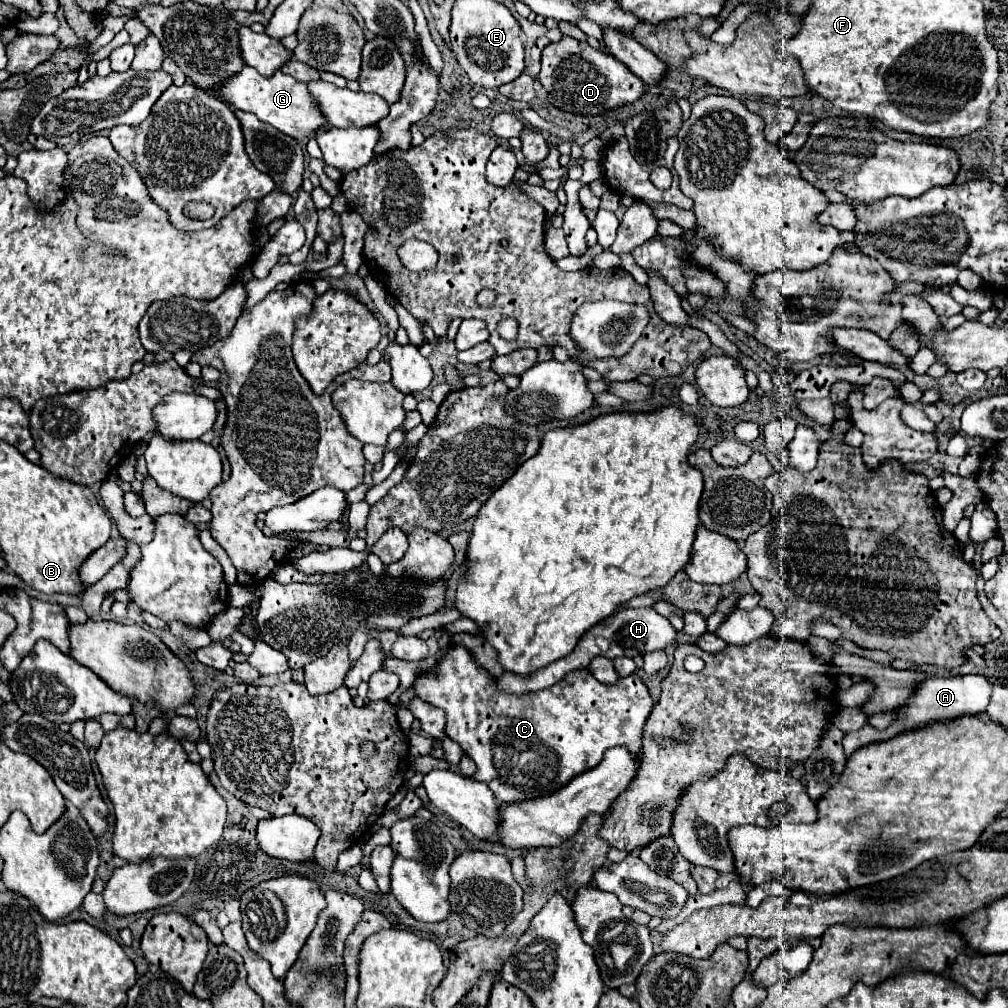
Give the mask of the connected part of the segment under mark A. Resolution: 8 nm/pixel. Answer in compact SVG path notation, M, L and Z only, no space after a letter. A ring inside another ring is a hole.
M969 674L969 676L933 676L915 692L915 696L911 698L911 702L905 708L899 708L899 720L893 726L889 726L887 730L875 730L873 726L867 724L857 732L845 734L845 738L843 738L845 754L851 756L861 746L893 738L901 732L913 730L917 726L925 726L935 720L951 720L951 718L959 718L965 714L985 714L989 696L991 696L991 684L983 676L973 676L973 674Z

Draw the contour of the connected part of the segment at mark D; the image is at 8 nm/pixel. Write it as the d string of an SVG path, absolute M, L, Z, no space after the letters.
M563 36L559 42L549 44L541 56L541 72L537 76L541 86L549 92L547 102L563 112L581 116L599 116L623 104L633 104L645 94L645 84L611 54L591 48L587 42L577 42Z

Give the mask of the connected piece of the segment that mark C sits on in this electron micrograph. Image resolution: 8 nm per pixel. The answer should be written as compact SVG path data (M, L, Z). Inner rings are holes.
M453 646L445 660L437 666L437 674L419 676L413 688L421 700L445 710L445 734L477 764L473 778L487 782L495 798L503 804L539 798L563 788L567 780L573 780L577 774L599 764L609 748L627 746L633 752L633 758L641 752L641 730L653 710L653 698L637 674L621 678L617 684L601 684L589 670L575 670L547 690L513 696L499 692L495 688L495 678L477 666L463 646Z

